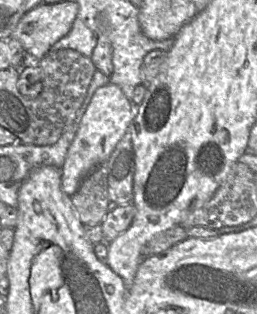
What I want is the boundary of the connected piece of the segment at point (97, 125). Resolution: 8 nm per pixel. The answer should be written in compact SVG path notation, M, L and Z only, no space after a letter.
M109 83L95 91L61 168L62 189L66 194L72 196L82 180L109 159L117 143L128 131L130 133L130 125L137 112L138 106L130 102L117 85Z

